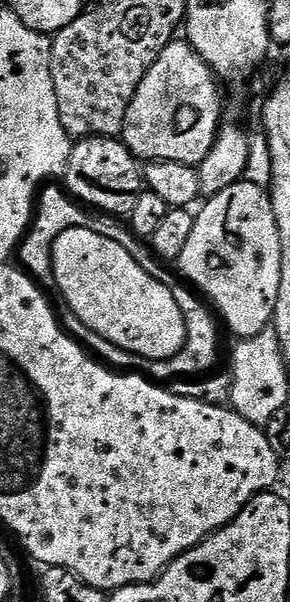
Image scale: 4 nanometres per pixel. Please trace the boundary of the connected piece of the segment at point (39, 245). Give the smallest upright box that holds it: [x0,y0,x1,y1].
[18,187,158,290]

